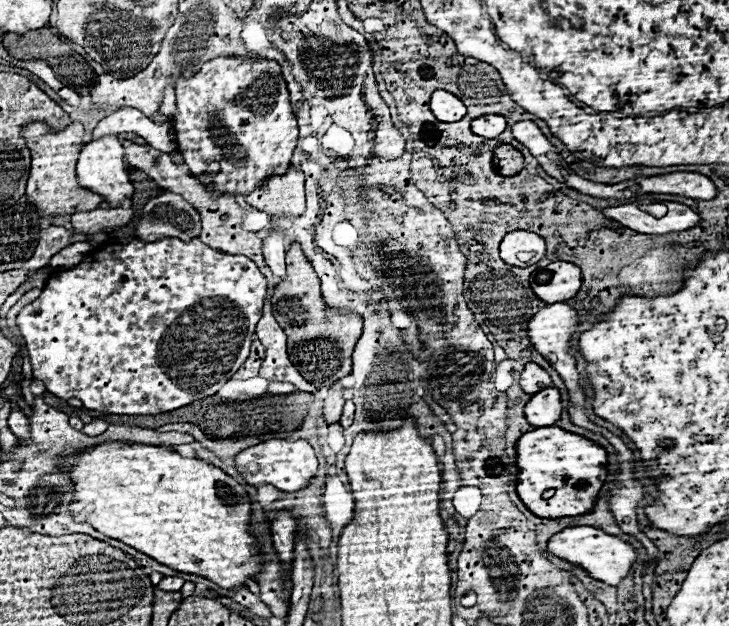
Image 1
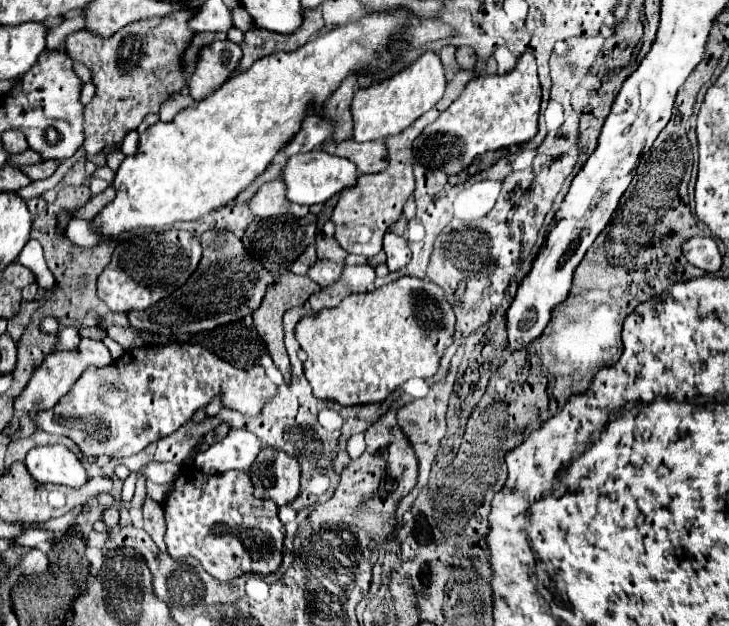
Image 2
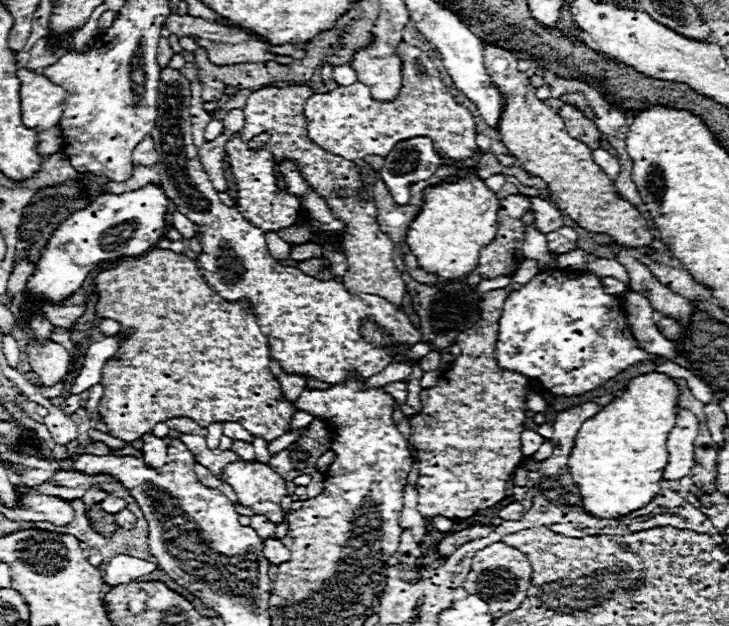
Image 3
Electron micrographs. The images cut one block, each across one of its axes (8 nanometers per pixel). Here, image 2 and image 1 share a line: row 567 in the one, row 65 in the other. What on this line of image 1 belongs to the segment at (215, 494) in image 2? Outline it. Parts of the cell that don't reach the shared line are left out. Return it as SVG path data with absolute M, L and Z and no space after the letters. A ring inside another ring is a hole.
M218 56L214 60L208 60L194 76L190 78L180 76L174 88L176 88L176 114L172 118L172 126L176 132L176 144L190 172L194 172L194 176L204 186L208 186L216 194L224 192L246 194L252 192L262 180L266 180L266 176L274 172L284 172L290 166L290 156L298 140L298 124L288 98L286 80L282 78L276 60ZM210 162L220 164L220 174L216 174L214 178L202 174Z

